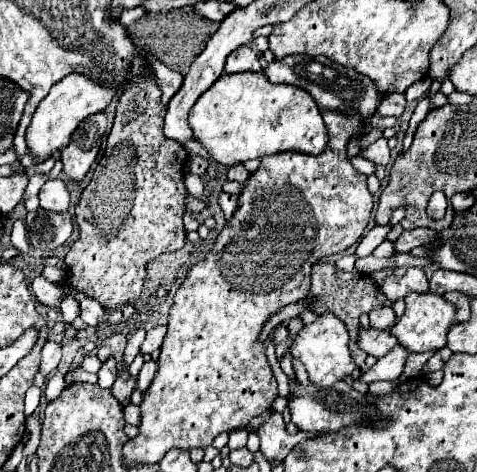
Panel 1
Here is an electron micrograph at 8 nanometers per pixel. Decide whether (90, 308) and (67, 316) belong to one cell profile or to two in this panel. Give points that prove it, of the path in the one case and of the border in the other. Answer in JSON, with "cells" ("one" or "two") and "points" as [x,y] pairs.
{"cells":"two","points":[[66,294],[69,294],[71,297],[74,297],[75,299],[77,299],[77,301],[79,301],[80,317]]}

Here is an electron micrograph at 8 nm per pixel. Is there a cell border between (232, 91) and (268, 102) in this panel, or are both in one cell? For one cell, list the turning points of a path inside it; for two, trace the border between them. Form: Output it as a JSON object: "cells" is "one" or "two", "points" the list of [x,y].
{"cells":"one","points":[[231,102]]}

